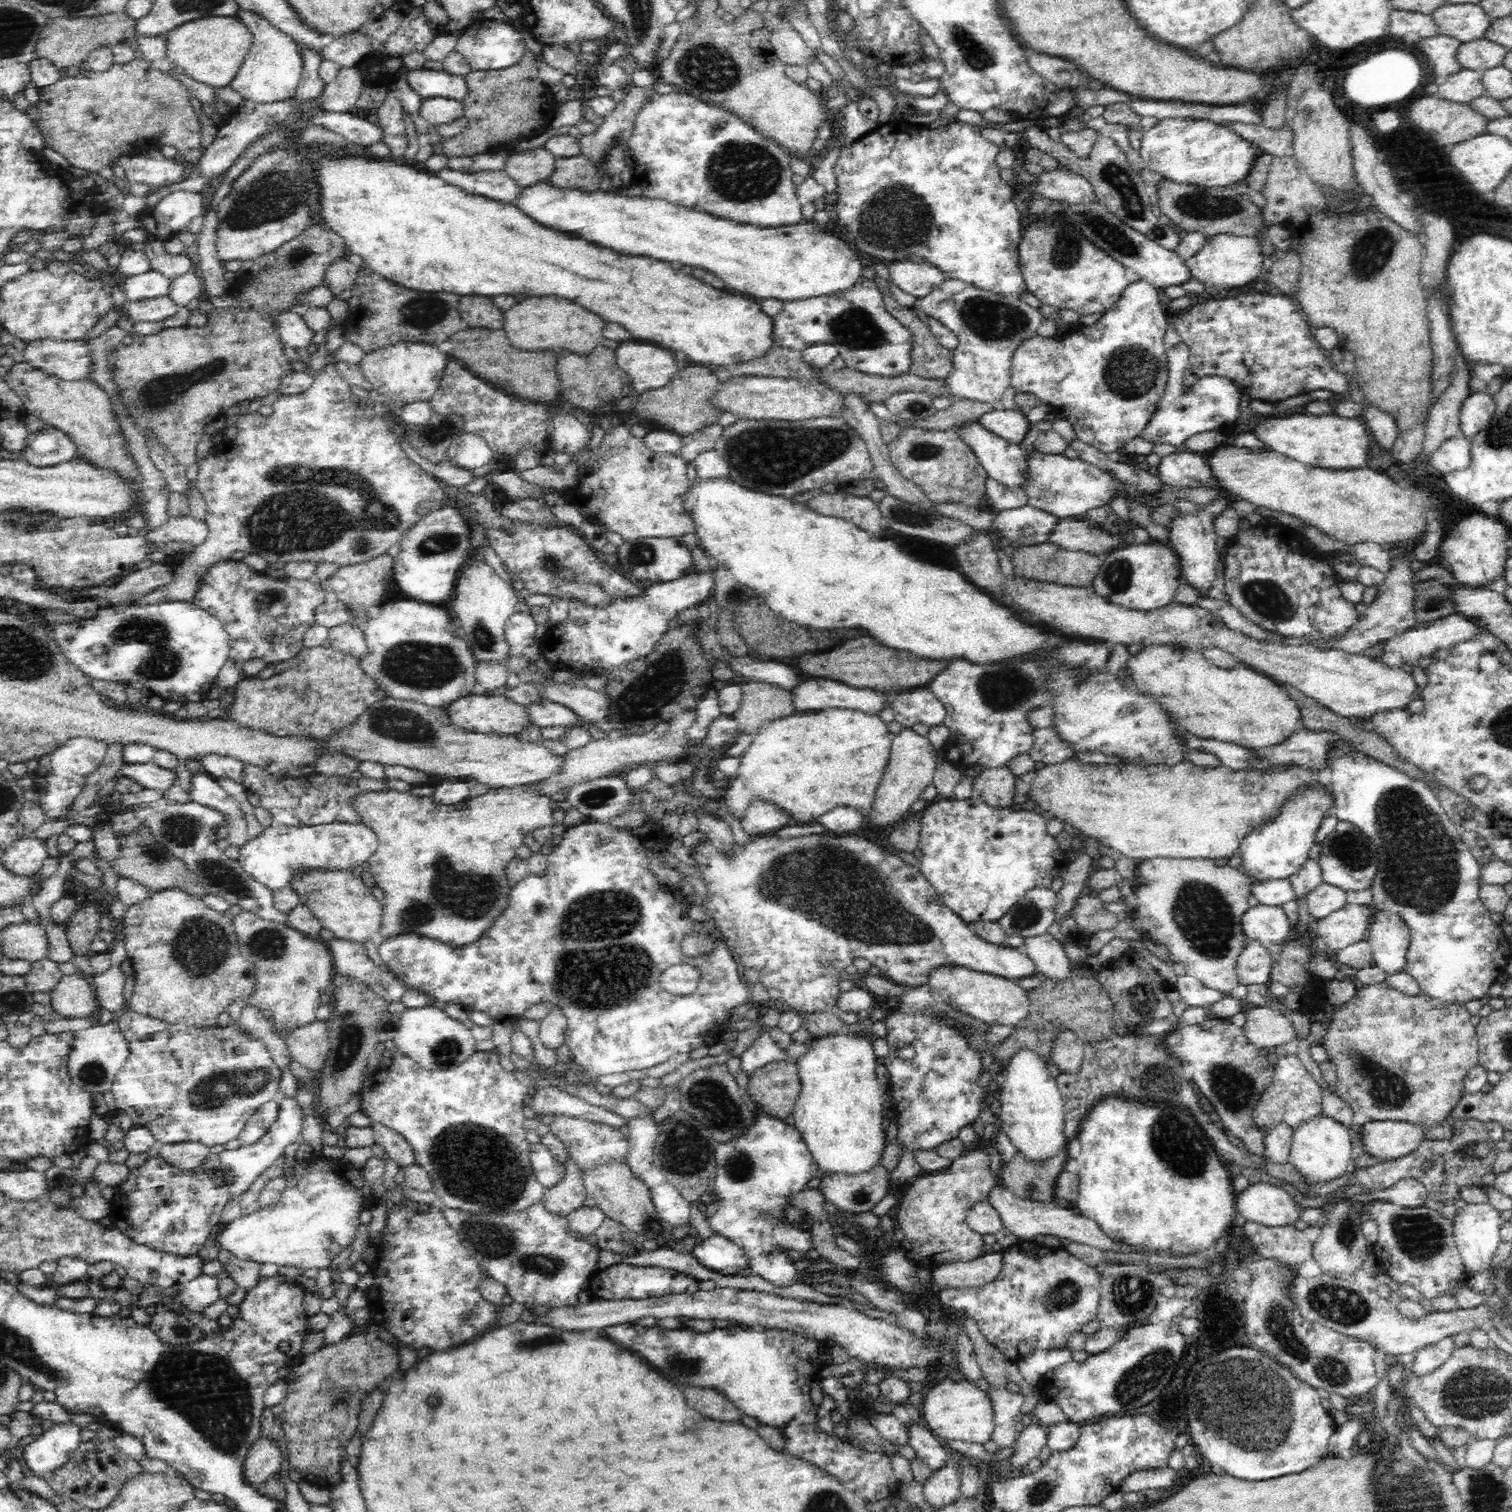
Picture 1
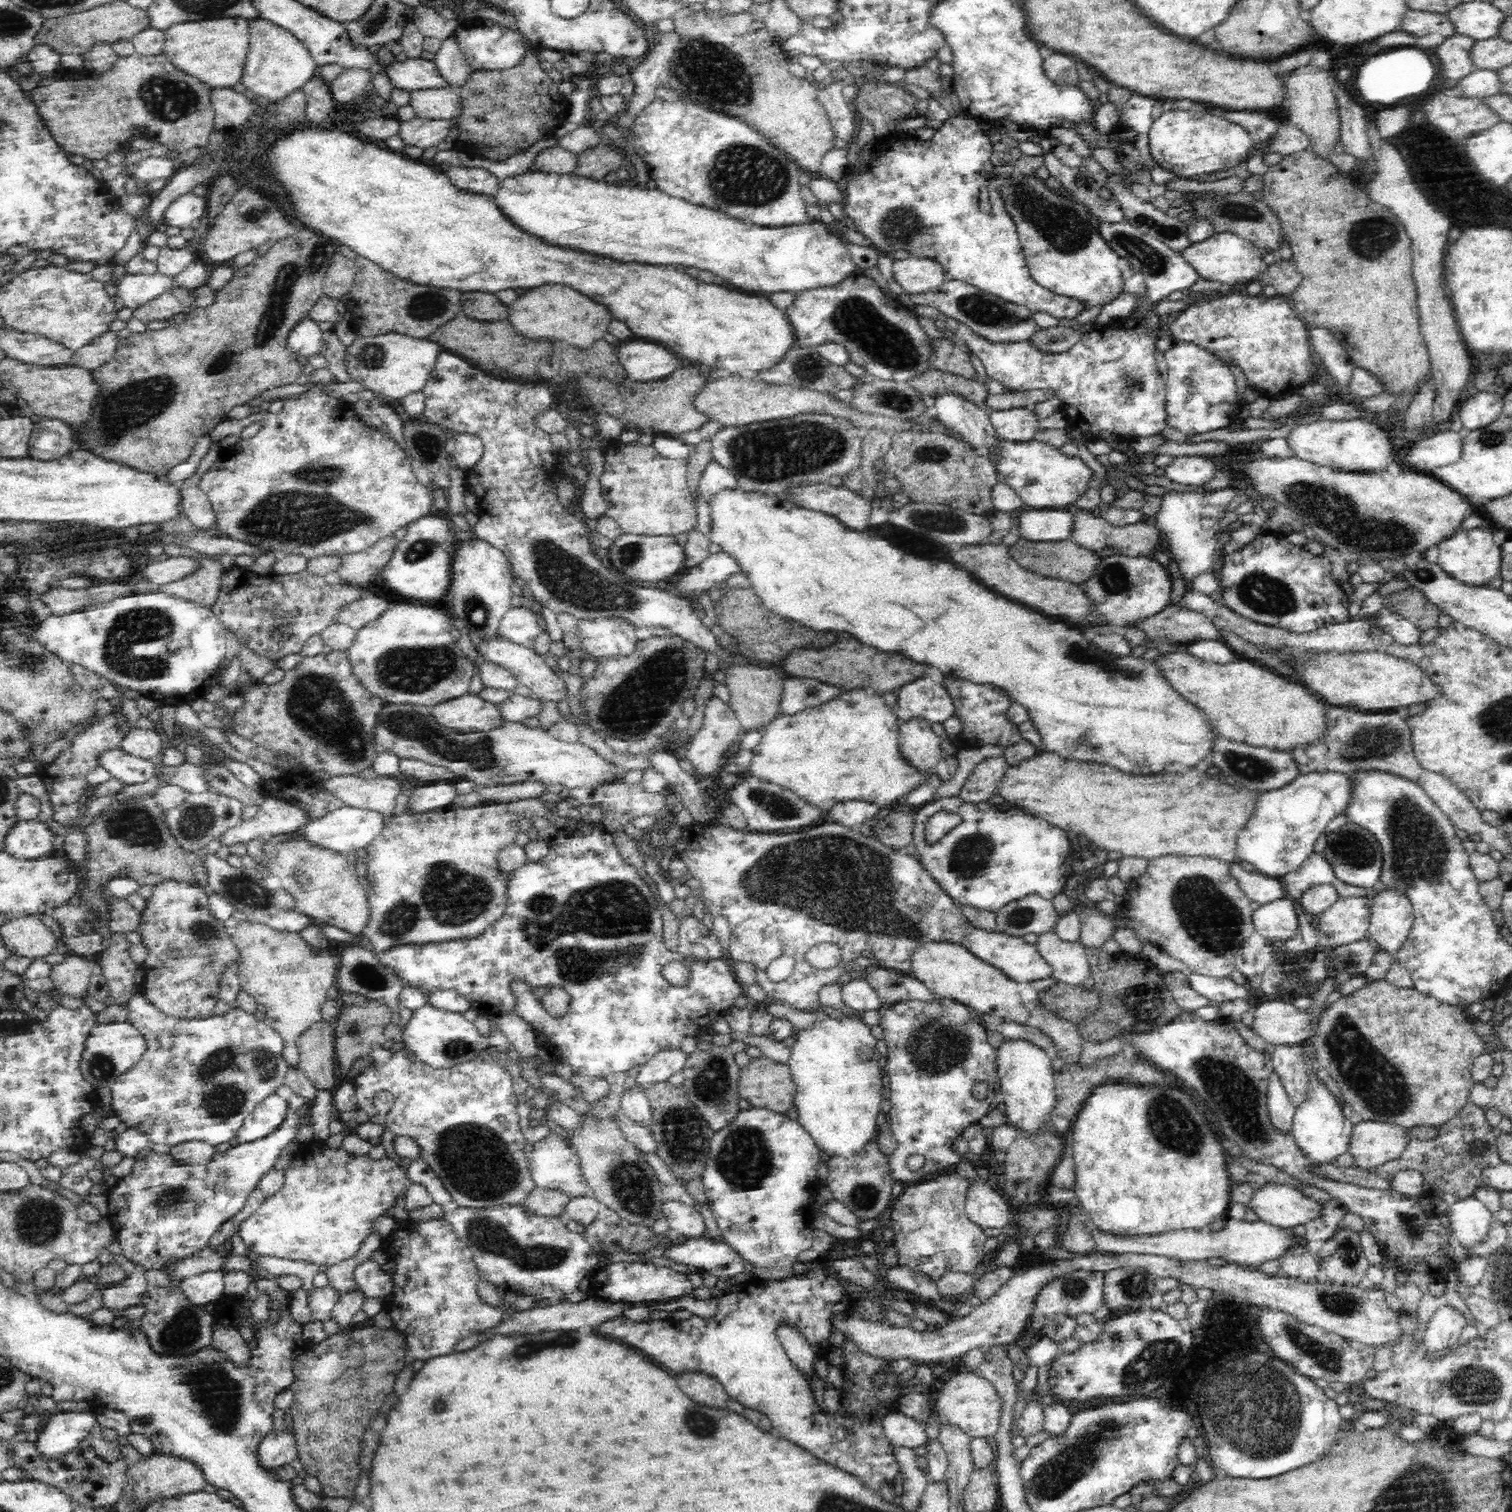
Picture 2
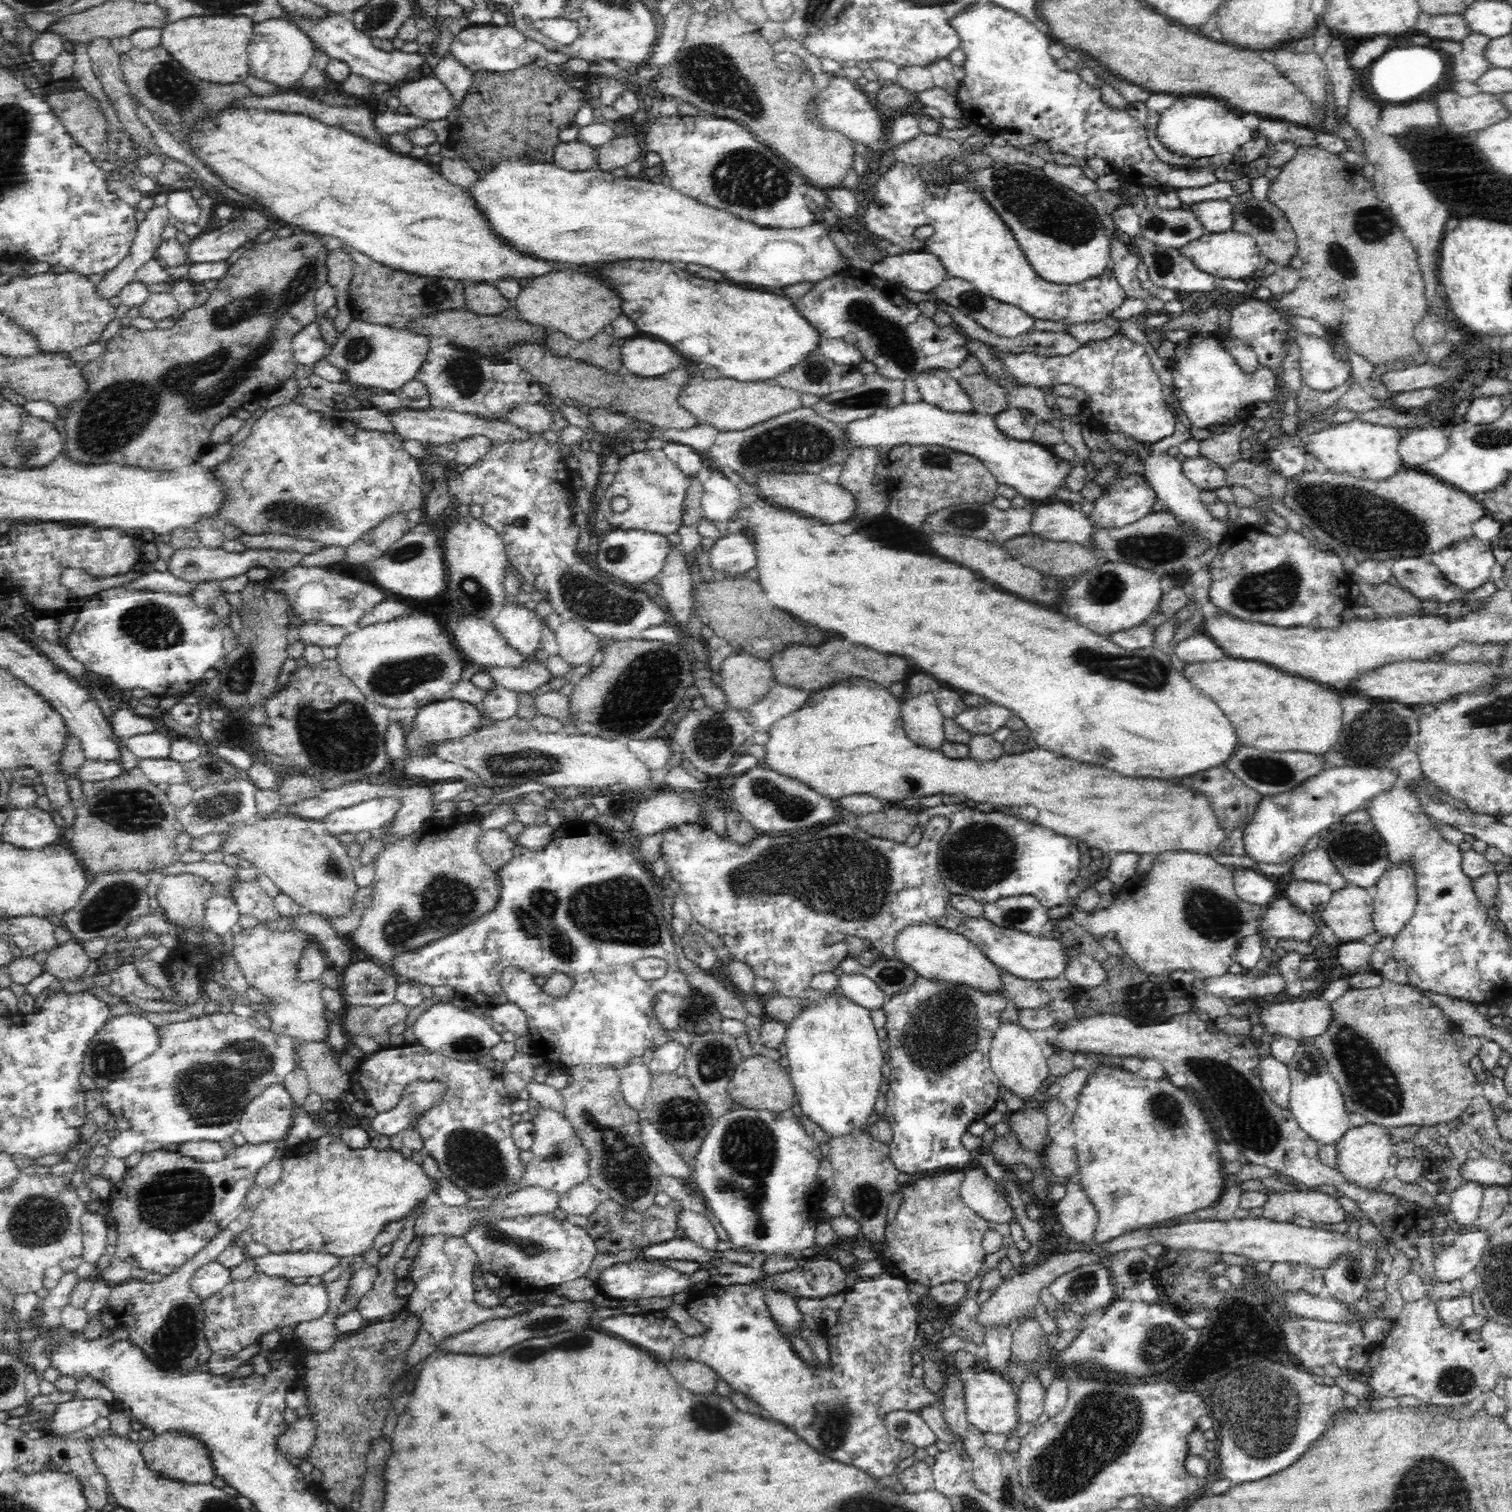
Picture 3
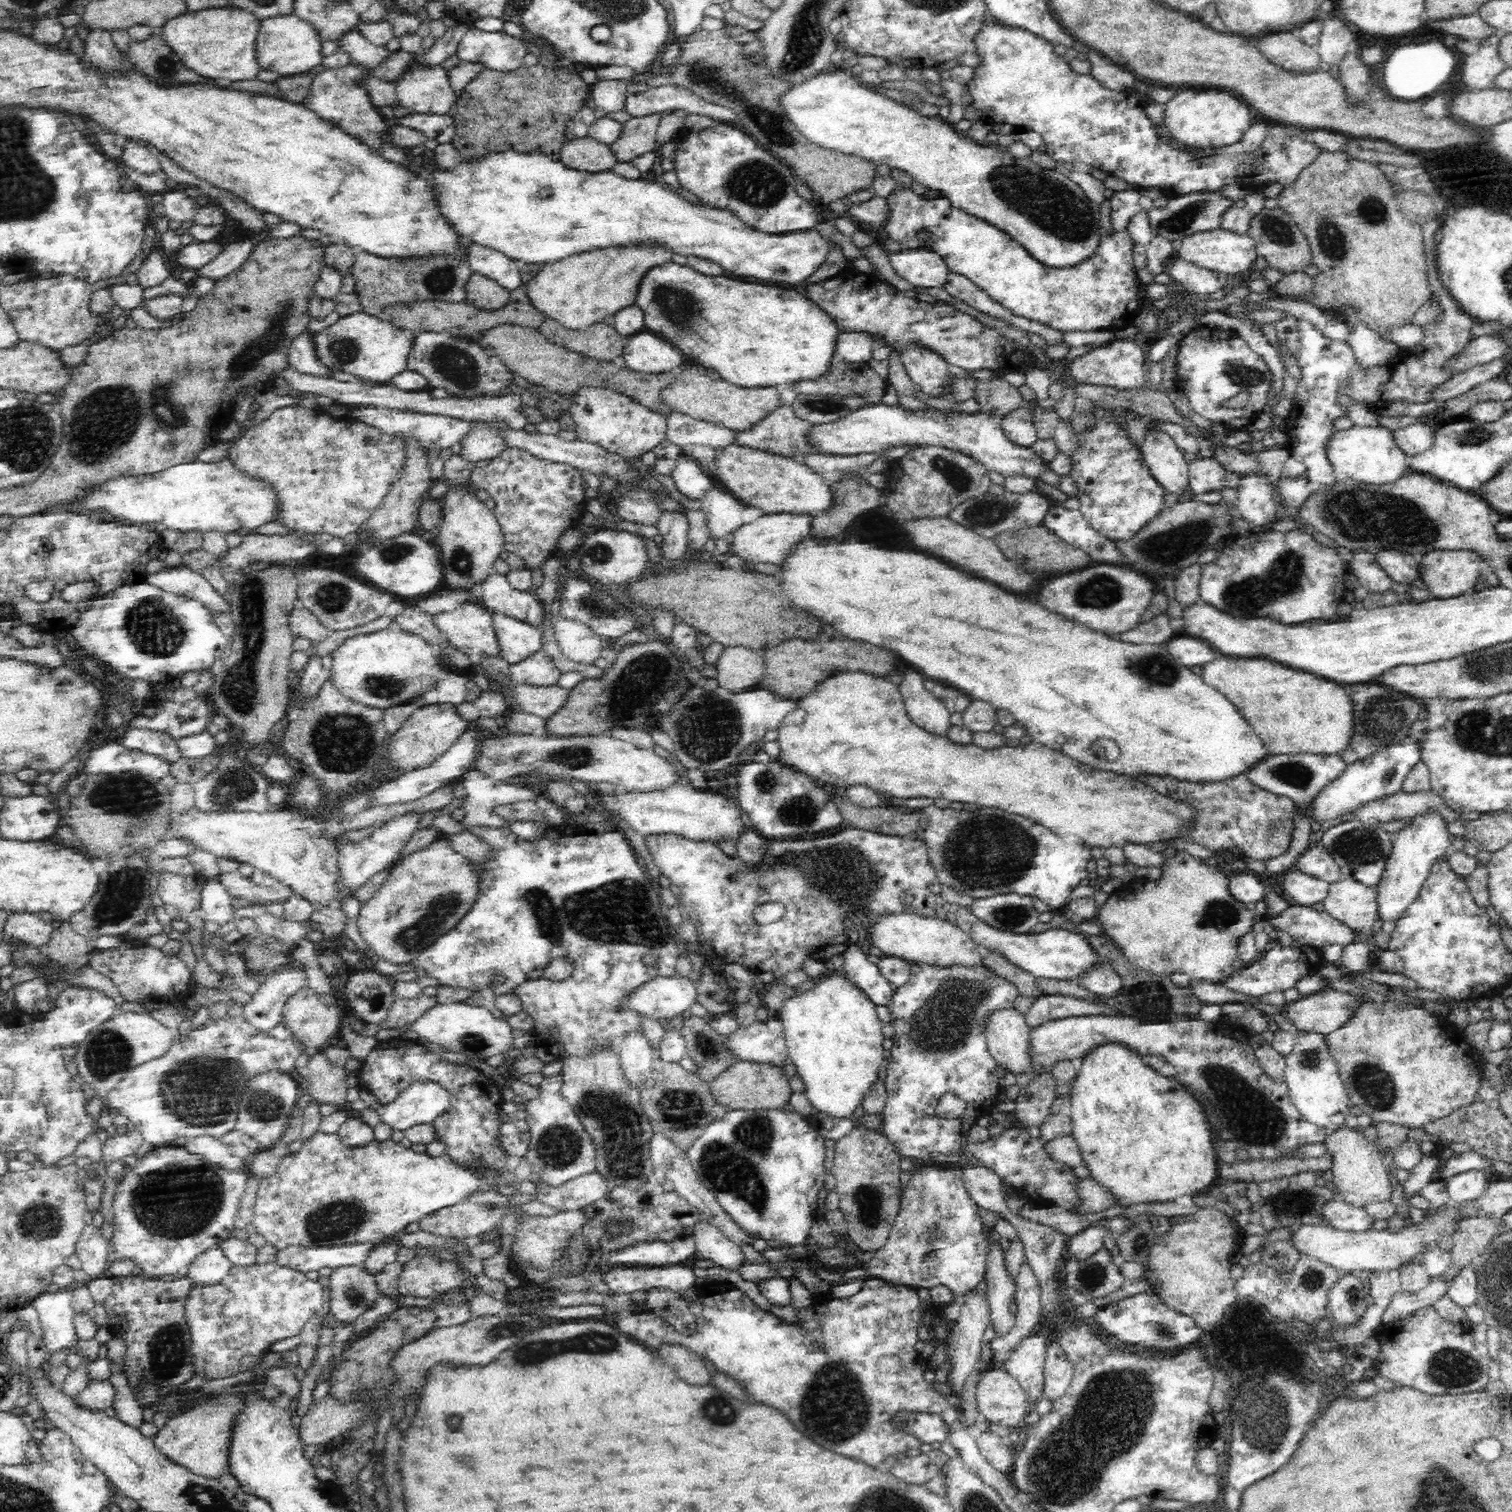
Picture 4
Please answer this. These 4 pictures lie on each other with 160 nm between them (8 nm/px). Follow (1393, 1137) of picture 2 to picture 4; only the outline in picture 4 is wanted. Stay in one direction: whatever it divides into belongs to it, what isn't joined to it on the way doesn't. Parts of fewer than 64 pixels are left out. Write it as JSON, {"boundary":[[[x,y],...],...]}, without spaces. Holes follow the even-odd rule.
{"boundary":[[[1350,1125],[1334,1129],[1323,1140],[1325,1147],[1334,1153],[1332,1158],[1332,1187],[1337,1200],[1350,1206],[1364,1208],[1372,1202],[1390,1200],[1394,1191],[1389,1181],[1389,1174],[1379,1148],[1367,1141],[1360,1128]]]}

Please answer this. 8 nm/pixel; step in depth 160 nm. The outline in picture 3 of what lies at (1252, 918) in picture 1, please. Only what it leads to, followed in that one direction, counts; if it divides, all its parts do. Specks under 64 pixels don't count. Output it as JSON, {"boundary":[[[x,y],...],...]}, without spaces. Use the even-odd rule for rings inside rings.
{"boundary":[[[1280,898],[1267,906],[1268,910],[1262,912],[1262,920],[1259,924],[1259,932],[1262,936],[1272,935],[1277,939],[1296,940],[1296,942],[1310,942],[1314,936],[1318,936],[1319,927],[1317,917],[1312,917],[1306,912],[1294,908],[1286,898]]]}

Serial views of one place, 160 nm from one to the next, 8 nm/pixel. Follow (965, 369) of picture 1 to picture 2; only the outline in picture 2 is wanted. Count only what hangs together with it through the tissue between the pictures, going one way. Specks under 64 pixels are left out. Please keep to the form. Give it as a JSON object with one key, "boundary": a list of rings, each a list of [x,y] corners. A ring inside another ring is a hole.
{"boundary":[[[947,280],[940,285],[940,288],[910,295],[908,299],[910,305],[934,307],[936,310],[946,313],[946,315],[952,316],[956,320],[960,320],[960,322],[968,325],[970,330],[976,332],[976,334],[998,343],[1028,341],[1040,328],[1036,321],[1034,321],[1033,312],[1029,308],[978,290],[975,286],[962,280]]]}

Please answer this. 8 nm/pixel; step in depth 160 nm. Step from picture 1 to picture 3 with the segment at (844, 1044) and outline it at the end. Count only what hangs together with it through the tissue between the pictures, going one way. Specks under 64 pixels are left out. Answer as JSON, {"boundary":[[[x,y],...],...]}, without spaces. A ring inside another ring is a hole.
{"boundary":[[[834,990],[826,993],[818,1002],[809,1002],[786,1025],[784,1044],[790,1067],[788,1073],[795,1088],[795,1102],[802,1107],[802,1115],[817,1123],[830,1138],[853,1130],[865,1130],[880,1095],[884,1064],[884,1050],[880,1048],[880,1038],[872,1023],[870,1009]]]}

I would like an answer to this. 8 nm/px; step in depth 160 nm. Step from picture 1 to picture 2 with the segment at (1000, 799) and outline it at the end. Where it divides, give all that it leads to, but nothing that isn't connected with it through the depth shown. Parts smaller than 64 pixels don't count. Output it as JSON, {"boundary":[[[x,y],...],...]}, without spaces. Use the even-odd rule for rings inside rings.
{"boundary":[[[1004,755],[983,758],[972,769],[959,792],[964,802],[977,803],[982,801],[996,801],[995,786],[1008,766]]]}

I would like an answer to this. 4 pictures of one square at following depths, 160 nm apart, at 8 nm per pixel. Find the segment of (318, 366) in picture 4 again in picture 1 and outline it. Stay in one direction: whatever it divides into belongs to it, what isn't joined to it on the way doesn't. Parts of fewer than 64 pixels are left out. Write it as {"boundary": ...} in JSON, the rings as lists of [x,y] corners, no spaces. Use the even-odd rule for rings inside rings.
{"boundary":[[[286,310],[278,314],[278,333],[284,346],[296,349],[310,347],[315,332],[303,316]]]}

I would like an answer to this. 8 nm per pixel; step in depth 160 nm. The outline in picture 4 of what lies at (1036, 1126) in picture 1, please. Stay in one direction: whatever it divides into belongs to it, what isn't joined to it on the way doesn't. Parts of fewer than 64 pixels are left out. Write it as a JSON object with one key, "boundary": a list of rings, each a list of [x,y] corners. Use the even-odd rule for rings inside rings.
{"boundary":[[[1014,1007],[992,1009],[986,1020],[985,1034],[990,1055],[996,1064],[1020,1079],[1031,1076],[1027,1056],[1030,1031],[1024,1013]]]}

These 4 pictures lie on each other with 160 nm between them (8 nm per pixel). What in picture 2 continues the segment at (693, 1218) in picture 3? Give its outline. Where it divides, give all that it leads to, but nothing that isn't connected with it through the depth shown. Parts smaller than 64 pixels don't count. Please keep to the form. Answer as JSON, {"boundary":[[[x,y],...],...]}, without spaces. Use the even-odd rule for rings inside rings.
{"boundary":[[[664,1201],[660,1212],[669,1222],[671,1233],[688,1239],[702,1238],[706,1232],[706,1222],[700,1211],[680,1202]]]}

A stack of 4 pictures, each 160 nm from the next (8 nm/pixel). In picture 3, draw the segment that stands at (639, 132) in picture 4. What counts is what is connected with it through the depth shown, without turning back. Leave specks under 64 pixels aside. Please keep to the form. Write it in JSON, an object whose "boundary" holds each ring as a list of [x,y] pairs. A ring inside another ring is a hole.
{"boundary":[[[618,134],[610,142],[596,147],[596,151],[599,159],[598,169],[606,172],[625,167],[634,161],[641,161],[644,156],[638,134]]]}

